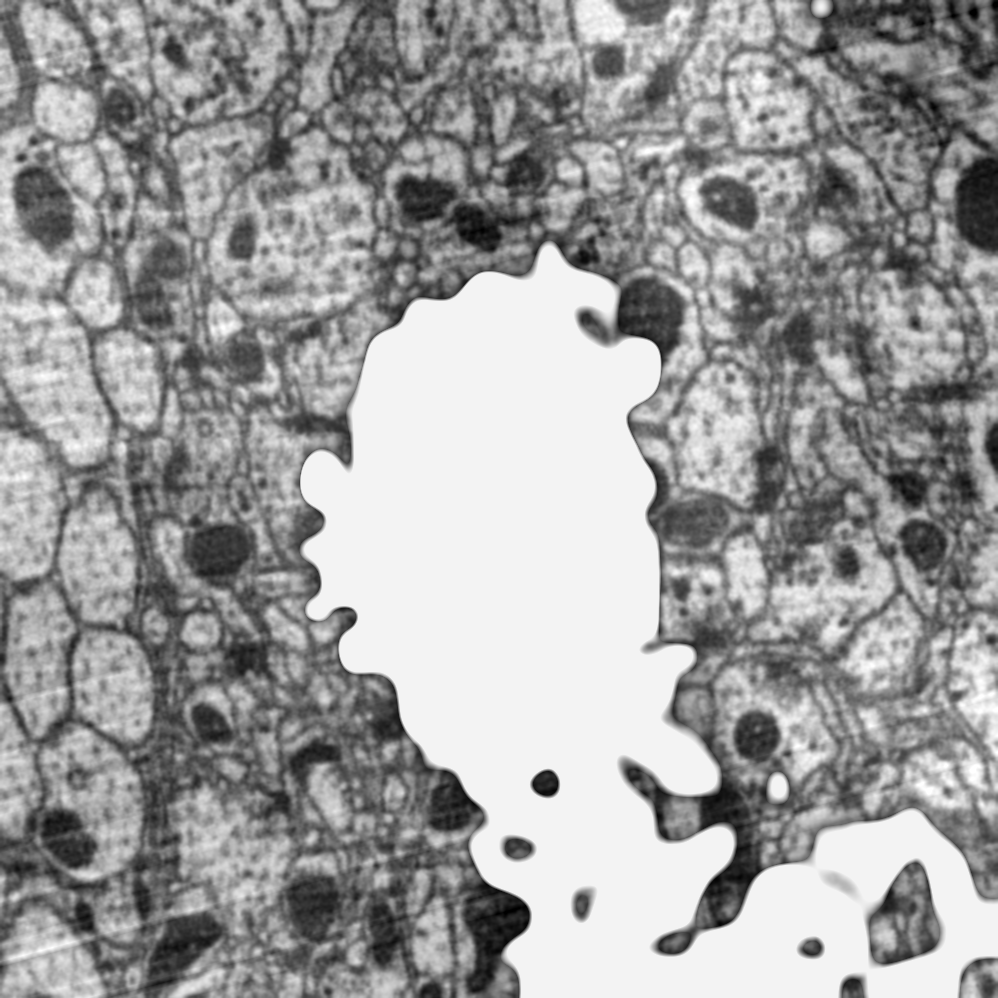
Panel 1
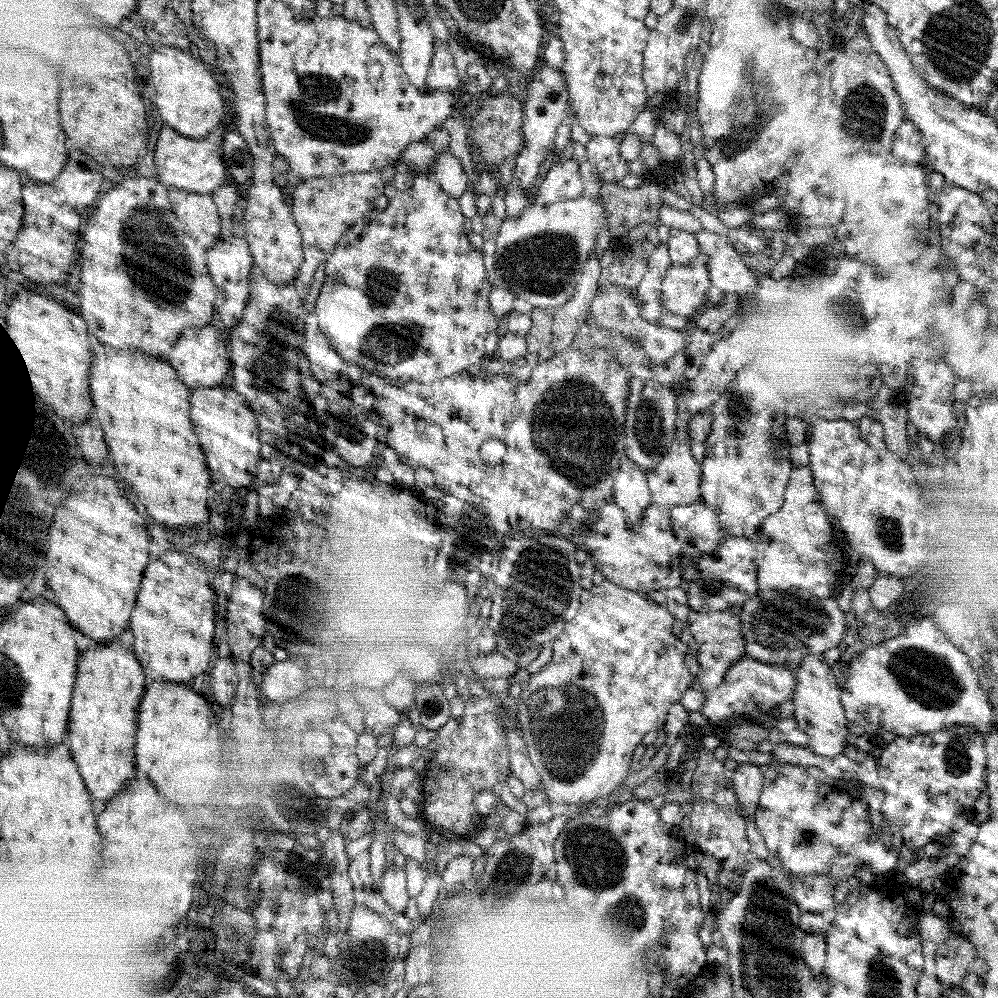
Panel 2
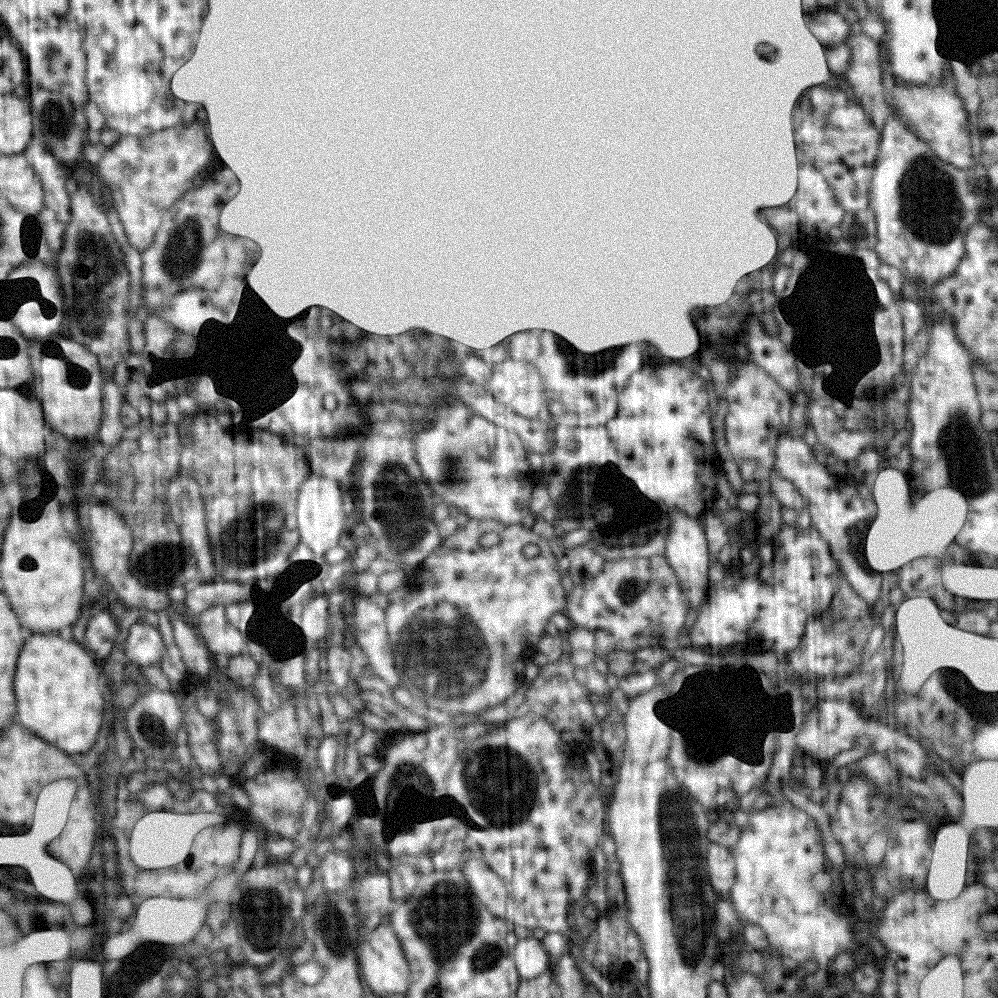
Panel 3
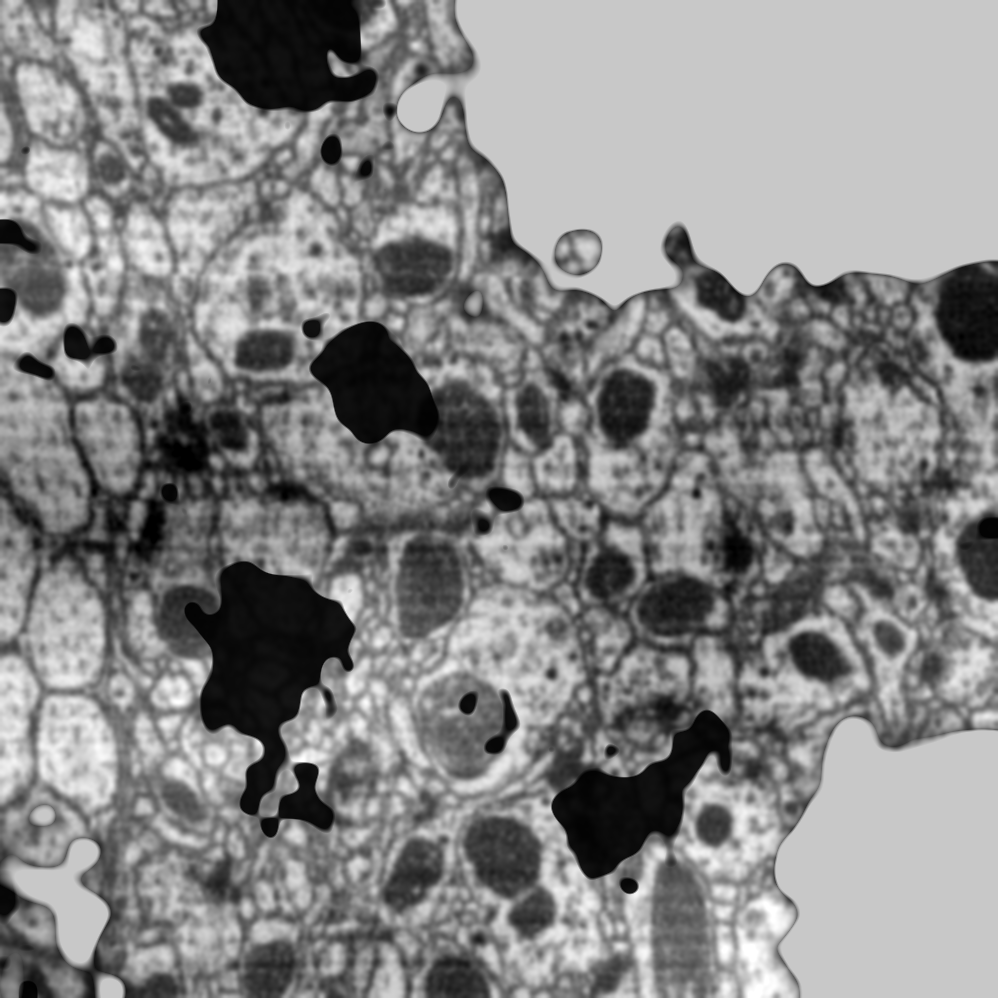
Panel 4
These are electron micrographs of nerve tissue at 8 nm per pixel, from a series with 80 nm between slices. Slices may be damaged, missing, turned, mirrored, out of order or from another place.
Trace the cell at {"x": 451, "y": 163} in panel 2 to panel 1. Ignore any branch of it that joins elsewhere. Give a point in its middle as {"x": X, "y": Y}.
{"x": 337, "y": 121}

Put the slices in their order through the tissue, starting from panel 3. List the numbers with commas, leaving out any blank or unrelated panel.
3, 1, 4, 2

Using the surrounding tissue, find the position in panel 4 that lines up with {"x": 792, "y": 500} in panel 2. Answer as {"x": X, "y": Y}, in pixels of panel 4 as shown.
{"x": 681, "y": 485}

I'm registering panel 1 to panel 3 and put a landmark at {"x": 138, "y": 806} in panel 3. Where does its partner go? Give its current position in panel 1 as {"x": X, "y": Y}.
{"x": 187, "y": 793}

